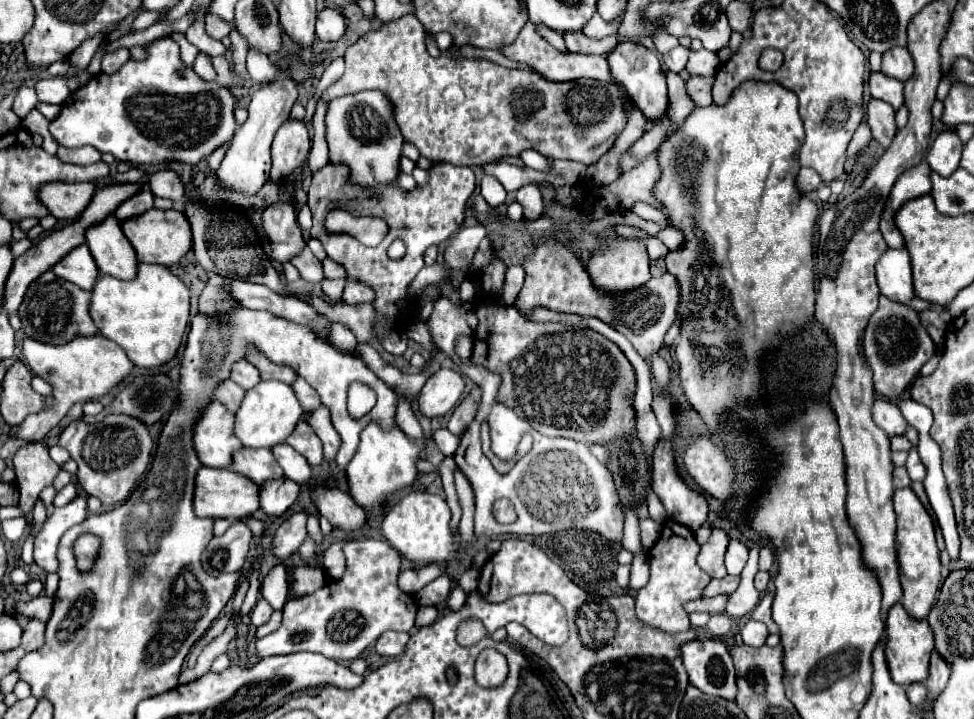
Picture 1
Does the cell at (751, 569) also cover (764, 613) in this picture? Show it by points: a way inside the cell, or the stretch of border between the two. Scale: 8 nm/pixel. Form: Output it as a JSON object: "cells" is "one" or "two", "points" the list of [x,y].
{"cells":"two","points":[[750,617],[752,611],[754,611],[754,609],[756,608],[756,605],[758,605],[758,603],[760,602],[762,595]]}

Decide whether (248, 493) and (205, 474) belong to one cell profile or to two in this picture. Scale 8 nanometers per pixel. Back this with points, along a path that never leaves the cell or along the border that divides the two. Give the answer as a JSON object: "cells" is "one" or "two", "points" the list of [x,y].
{"cells":"one","points":[[241,489],[218,489]]}

